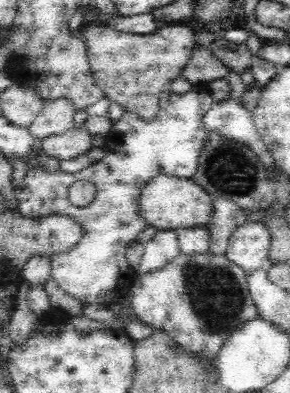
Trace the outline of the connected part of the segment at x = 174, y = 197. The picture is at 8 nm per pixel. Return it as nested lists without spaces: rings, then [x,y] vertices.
[[[161,175],[150,180],[150,183],[141,189],[139,208],[147,225],[159,231],[176,232],[180,228],[208,225],[213,214],[213,200],[204,189],[188,178]]]

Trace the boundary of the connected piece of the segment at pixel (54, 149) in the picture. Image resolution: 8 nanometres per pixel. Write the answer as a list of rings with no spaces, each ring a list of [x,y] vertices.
[[[72,127],[66,132],[43,138],[39,144],[44,157],[72,160],[93,148],[91,139],[92,134],[84,127]]]

